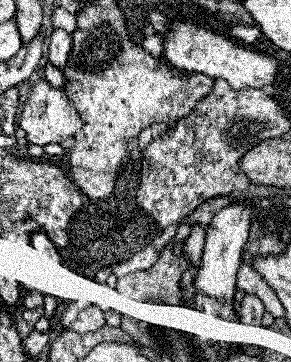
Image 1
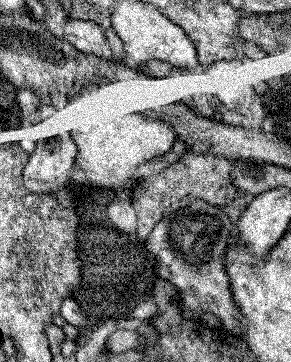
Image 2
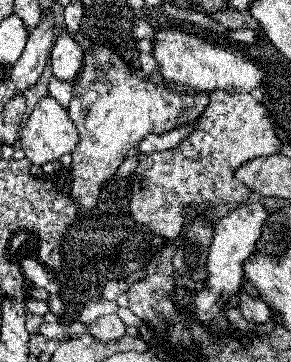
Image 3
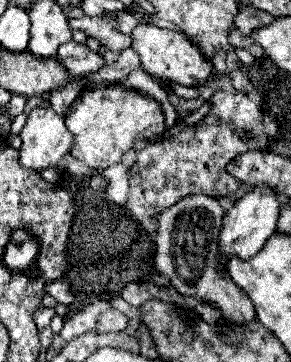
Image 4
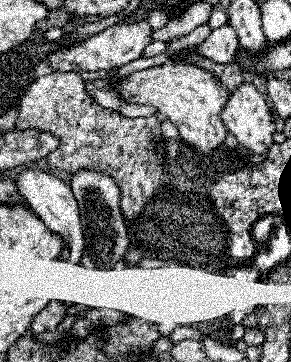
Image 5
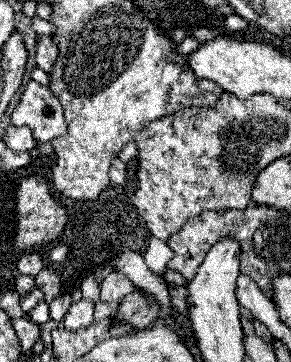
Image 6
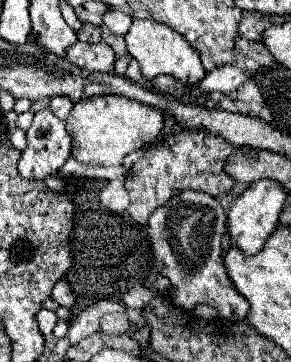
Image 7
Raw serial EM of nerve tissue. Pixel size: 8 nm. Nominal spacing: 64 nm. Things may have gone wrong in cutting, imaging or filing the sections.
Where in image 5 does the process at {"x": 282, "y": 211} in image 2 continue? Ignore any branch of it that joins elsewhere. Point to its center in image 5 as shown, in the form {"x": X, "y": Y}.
{"x": 50, "y": 199}

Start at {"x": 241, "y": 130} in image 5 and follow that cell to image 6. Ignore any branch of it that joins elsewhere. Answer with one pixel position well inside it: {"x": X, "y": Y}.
{"x": 40, "y": 110}

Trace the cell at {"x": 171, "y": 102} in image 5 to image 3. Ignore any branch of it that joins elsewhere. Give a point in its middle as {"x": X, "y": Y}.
{"x": 112, "y": 109}

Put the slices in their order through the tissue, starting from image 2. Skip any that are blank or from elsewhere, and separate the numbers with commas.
2, 7, 4, 5, 3, 1, 6

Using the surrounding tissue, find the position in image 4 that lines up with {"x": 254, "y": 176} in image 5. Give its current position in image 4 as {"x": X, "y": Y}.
{"x": 39, "y": 187}

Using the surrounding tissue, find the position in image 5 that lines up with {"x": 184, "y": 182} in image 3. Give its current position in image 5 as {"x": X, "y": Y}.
{"x": 108, "y": 153}

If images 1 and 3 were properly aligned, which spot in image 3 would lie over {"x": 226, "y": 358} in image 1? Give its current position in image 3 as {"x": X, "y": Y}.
{"x": 230, "y": 349}

